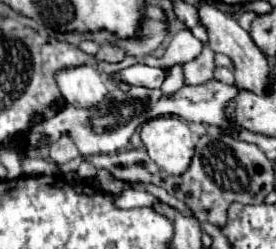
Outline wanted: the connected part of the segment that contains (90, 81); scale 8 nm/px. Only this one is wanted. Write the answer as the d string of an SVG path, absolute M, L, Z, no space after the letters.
M92 65L60 69L54 75L54 79L56 79L58 89L60 89L62 97L66 99L66 103L70 103L74 107L94 107L108 93L104 77Z

